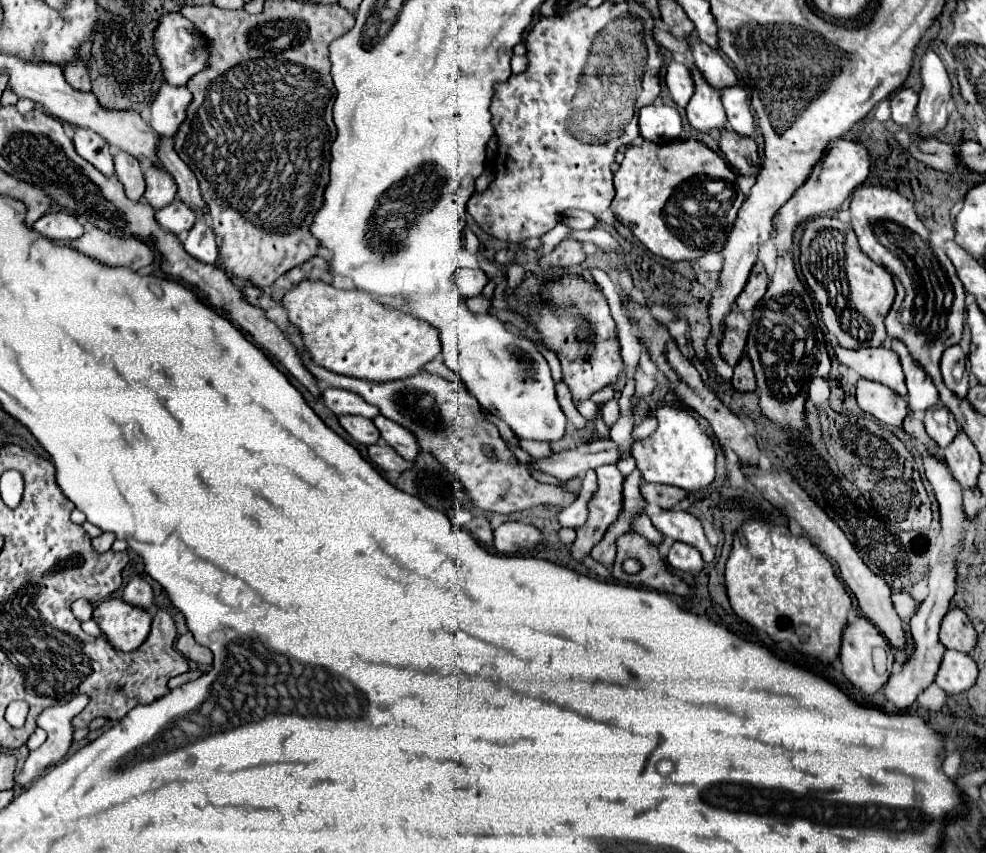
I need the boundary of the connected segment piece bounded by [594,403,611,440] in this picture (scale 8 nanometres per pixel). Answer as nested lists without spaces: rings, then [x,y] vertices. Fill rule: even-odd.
[[[598,403],[598,413],[596,413],[596,417],[594,417],[594,425],[603,440],[610,440],[609,429],[604,424],[604,419],[602,419],[602,407],[604,407],[604,403]]]

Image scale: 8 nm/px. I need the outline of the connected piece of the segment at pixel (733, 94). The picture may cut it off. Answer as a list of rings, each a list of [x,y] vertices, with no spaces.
[[[732,85],[732,87],[724,87],[720,91],[722,97],[722,105],[726,109],[726,117],[728,117],[728,125],[740,133],[750,137],[754,133],[754,117],[750,113],[750,105],[748,105],[748,95],[744,91],[744,87],[740,85]]]

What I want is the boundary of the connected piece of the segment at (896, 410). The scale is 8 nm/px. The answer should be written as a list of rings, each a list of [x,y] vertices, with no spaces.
[[[860,379],[856,387],[856,399],[860,409],[876,417],[880,423],[902,427],[902,421],[908,413],[906,401],[890,387],[884,387],[876,381]]]

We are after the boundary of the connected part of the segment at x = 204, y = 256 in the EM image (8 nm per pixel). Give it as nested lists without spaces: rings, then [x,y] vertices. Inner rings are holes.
[[[202,219],[194,223],[194,227],[188,231],[188,237],[184,239],[184,249],[188,255],[200,259],[202,263],[216,263],[218,259],[218,245],[216,235],[212,227],[208,227]]]

